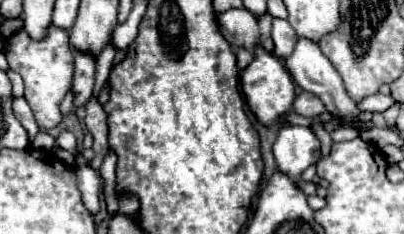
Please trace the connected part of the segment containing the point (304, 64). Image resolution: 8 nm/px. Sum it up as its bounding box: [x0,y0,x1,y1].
[286,38,364,130]

